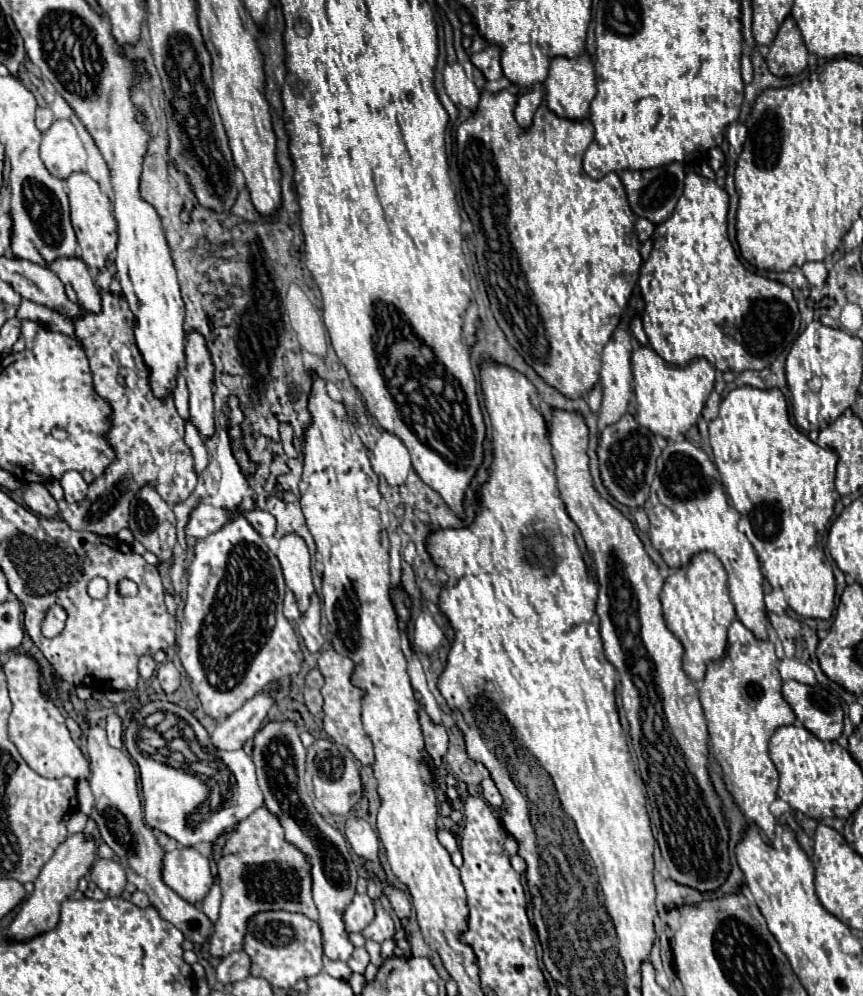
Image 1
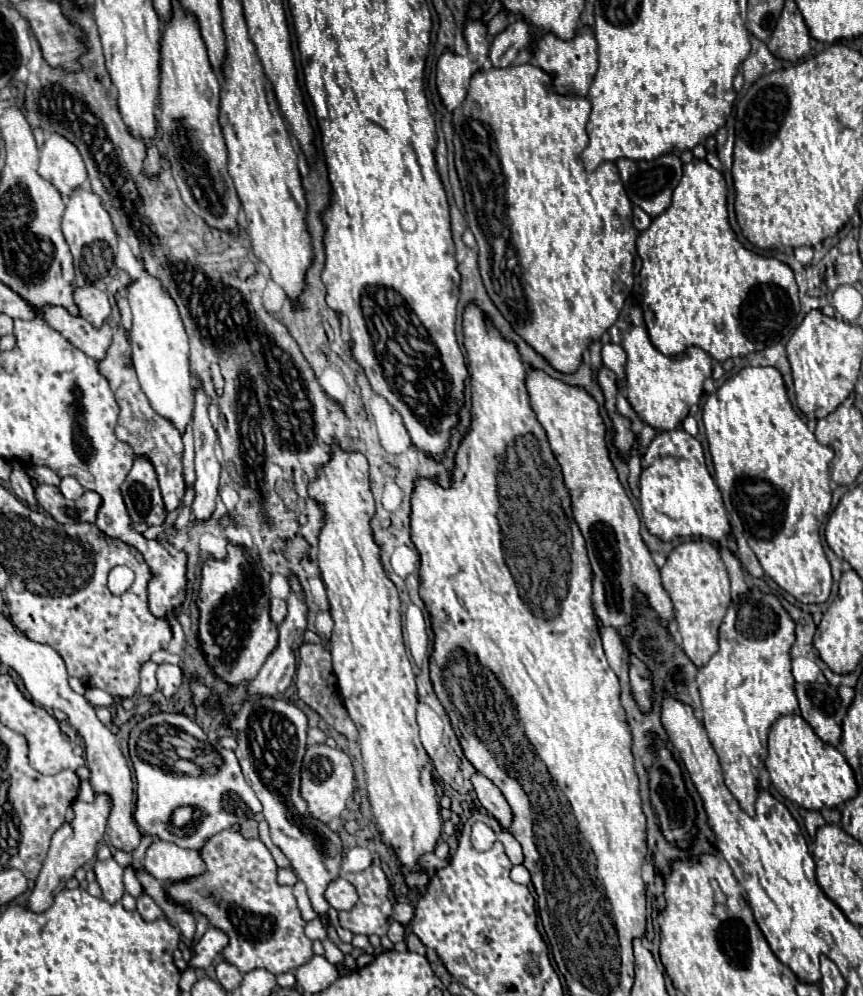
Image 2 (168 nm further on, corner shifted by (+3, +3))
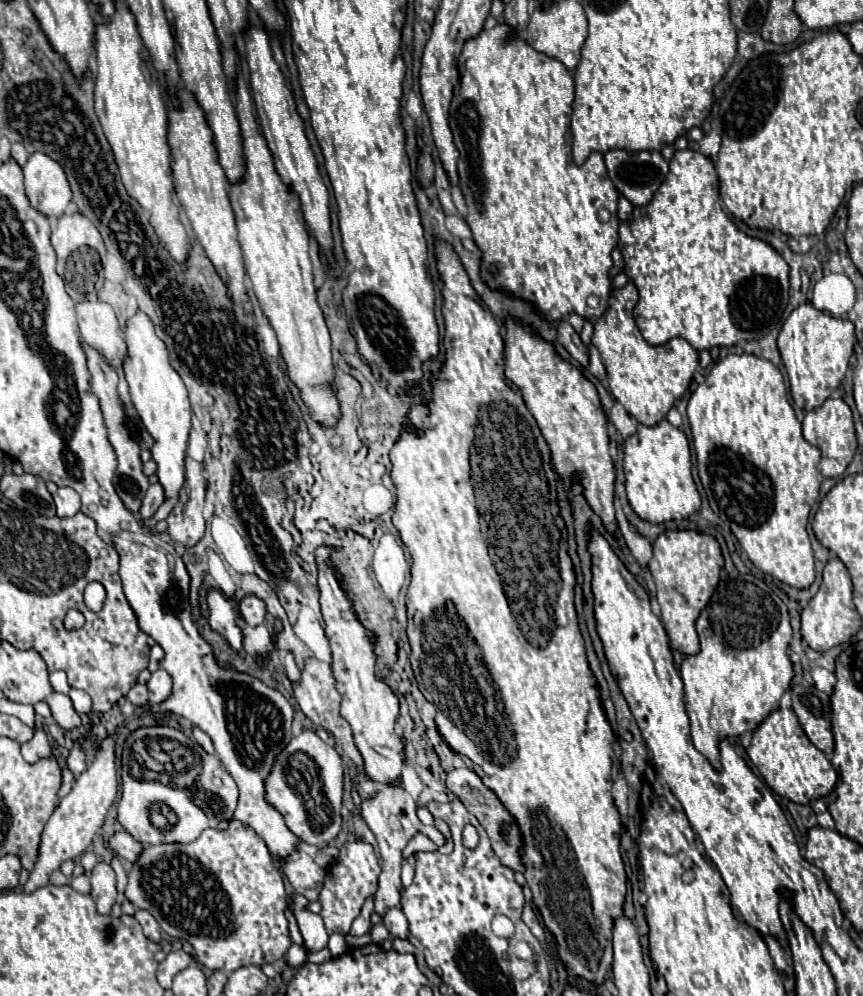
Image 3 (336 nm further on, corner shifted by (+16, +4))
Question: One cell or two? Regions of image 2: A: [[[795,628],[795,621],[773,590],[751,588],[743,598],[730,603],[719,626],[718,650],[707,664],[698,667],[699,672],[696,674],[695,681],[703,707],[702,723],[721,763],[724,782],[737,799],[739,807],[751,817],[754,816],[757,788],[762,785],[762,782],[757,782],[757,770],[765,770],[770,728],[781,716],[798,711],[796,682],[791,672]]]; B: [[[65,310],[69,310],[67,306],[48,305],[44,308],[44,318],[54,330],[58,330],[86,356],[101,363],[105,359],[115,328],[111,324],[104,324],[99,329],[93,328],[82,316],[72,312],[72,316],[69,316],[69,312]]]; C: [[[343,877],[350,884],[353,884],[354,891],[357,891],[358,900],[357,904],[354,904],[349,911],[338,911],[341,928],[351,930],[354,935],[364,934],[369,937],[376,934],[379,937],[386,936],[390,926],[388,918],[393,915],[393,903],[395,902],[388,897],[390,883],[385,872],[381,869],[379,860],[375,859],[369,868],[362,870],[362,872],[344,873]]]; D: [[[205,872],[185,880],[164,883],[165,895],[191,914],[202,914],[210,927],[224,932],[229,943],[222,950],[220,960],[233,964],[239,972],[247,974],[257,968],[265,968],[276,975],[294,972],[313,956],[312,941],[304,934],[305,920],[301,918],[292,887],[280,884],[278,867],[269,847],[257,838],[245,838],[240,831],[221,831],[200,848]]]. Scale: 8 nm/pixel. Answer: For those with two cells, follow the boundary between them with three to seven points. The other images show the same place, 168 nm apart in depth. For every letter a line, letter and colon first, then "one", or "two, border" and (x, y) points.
A: one
B: one
C: one
D: one

